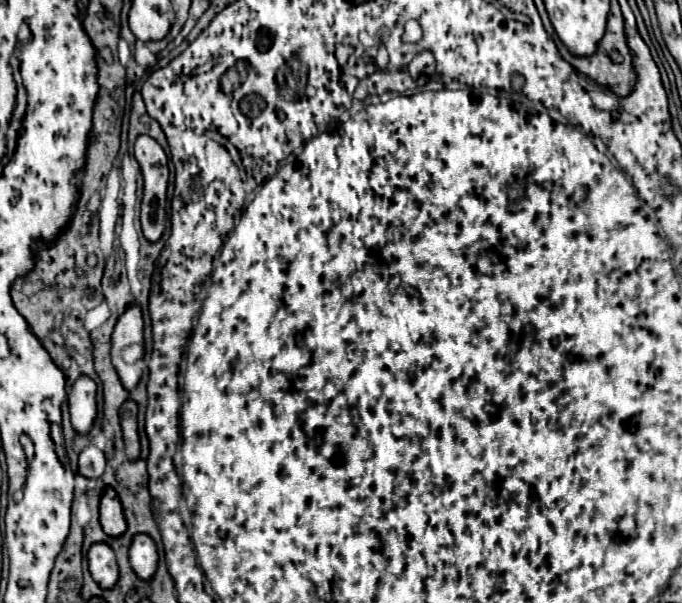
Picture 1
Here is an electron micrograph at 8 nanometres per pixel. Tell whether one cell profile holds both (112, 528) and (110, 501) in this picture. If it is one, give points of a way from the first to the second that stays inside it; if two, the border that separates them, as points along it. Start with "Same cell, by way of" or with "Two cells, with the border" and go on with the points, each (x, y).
Same cell, by way of (110, 515)

